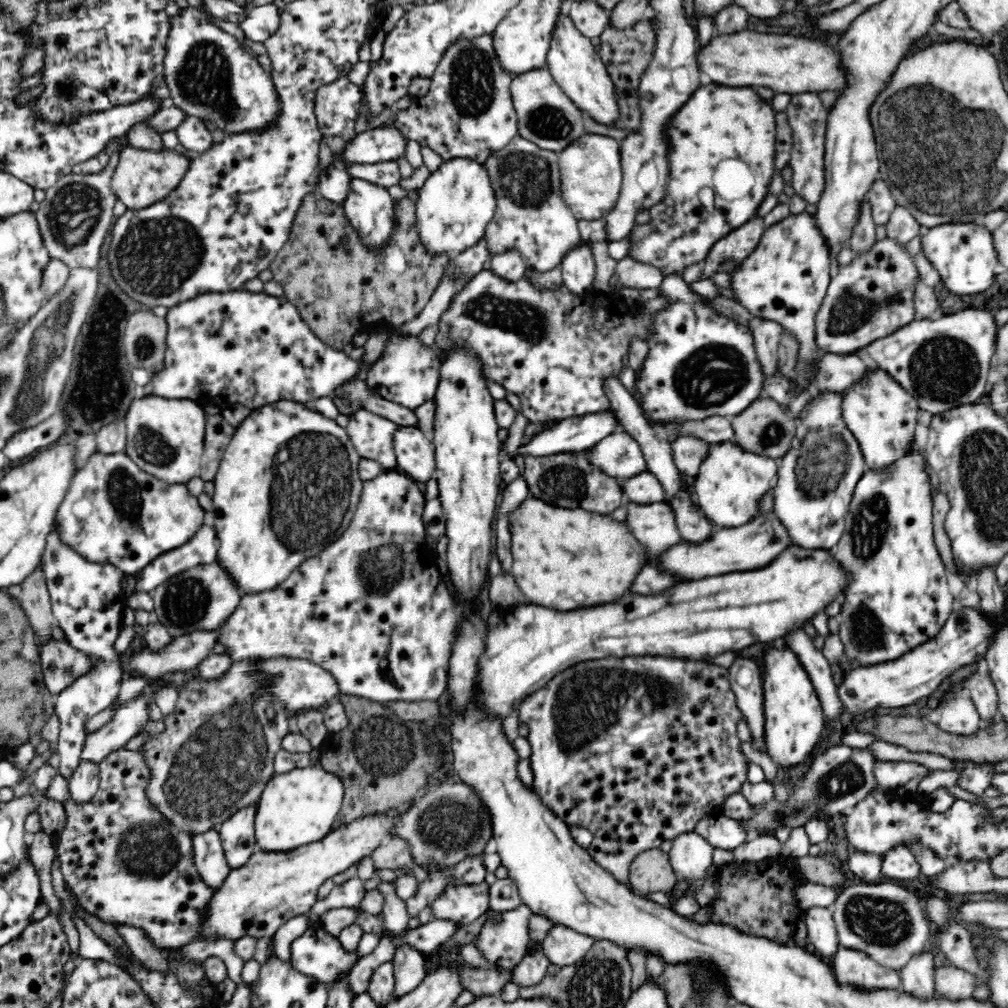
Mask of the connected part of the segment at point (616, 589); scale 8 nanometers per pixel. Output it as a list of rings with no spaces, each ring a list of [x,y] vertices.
[[[532,496],[513,514],[512,574],[534,605],[560,612],[620,600],[649,563],[646,548],[625,521],[583,508],[552,506]]]

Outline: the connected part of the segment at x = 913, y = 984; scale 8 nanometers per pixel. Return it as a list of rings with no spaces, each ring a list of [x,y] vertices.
[[[934,950],[912,954],[899,970],[903,990],[920,999],[930,999],[932,994],[937,994],[934,989],[934,970],[937,964],[938,955]]]

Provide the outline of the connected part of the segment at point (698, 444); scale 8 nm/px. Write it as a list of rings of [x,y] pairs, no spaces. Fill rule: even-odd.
[[[680,434],[671,442],[671,455],[676,468],[683,476],[691,480],[699,471],[700,465],[708,456],[712,442],[706,442],[696,438],[693,434]]]

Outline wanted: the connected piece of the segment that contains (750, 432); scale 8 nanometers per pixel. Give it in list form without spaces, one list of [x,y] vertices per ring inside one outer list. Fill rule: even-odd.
[[[764,395],[744,409],[744,412],[730,418],[732,431],[734,431],[731,440],[748,453],[779,460],[788,450],[792,436],[796,434],[796,420],[786,418],[788,416],[786,416],[785,406]]]

